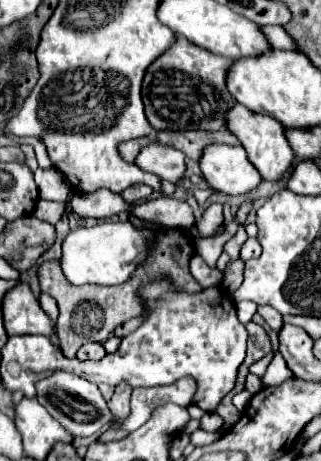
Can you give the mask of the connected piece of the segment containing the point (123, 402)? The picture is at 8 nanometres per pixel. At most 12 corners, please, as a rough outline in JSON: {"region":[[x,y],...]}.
{"region":[[118,384],[108,400],[116,422],[122,422],[130,412],[132,390]]}

